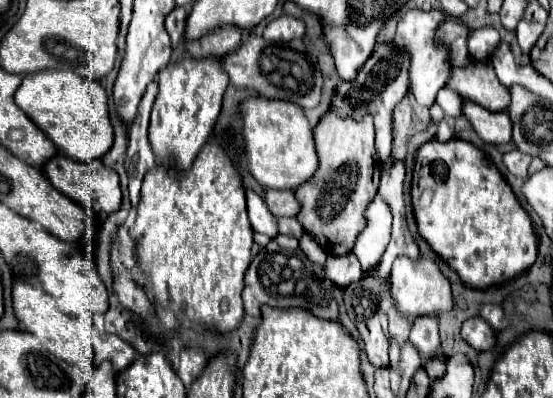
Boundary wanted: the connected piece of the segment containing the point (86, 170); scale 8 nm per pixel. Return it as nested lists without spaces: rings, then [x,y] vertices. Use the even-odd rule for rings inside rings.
[[[55,155],[45,167],[43,167],[47,179],[53,183],[55,189],[61,189],[67,197],[81,203],[87,209],[93,209],[95,213],[113,213],[121,207],[121,189],[119,189],[119,175],[117,171],[103,165],[101,159],[95,161],[73,161],[65,155]]]

